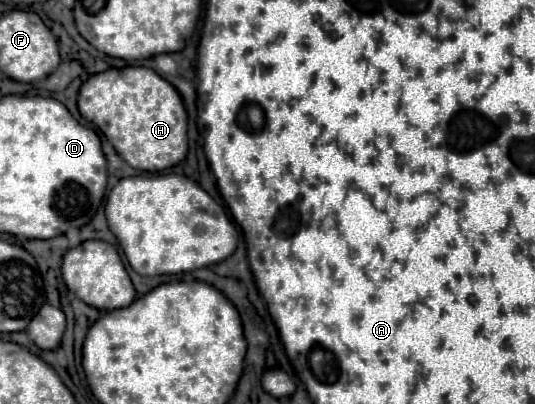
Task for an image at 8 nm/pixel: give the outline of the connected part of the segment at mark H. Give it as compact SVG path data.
M125 66L121 70L109 68L105 72L93 74L79 88L77 108L85 120L93 122L105 134L105 138L113 144L113 148L119 152L119 156L137 170L161 172L161 170L167 170L167 168L173 168L175 164L179 164L187 154L187 148L189 148L187 146L187 112L185 112L183 98L165 78L161 78L151 68Z

